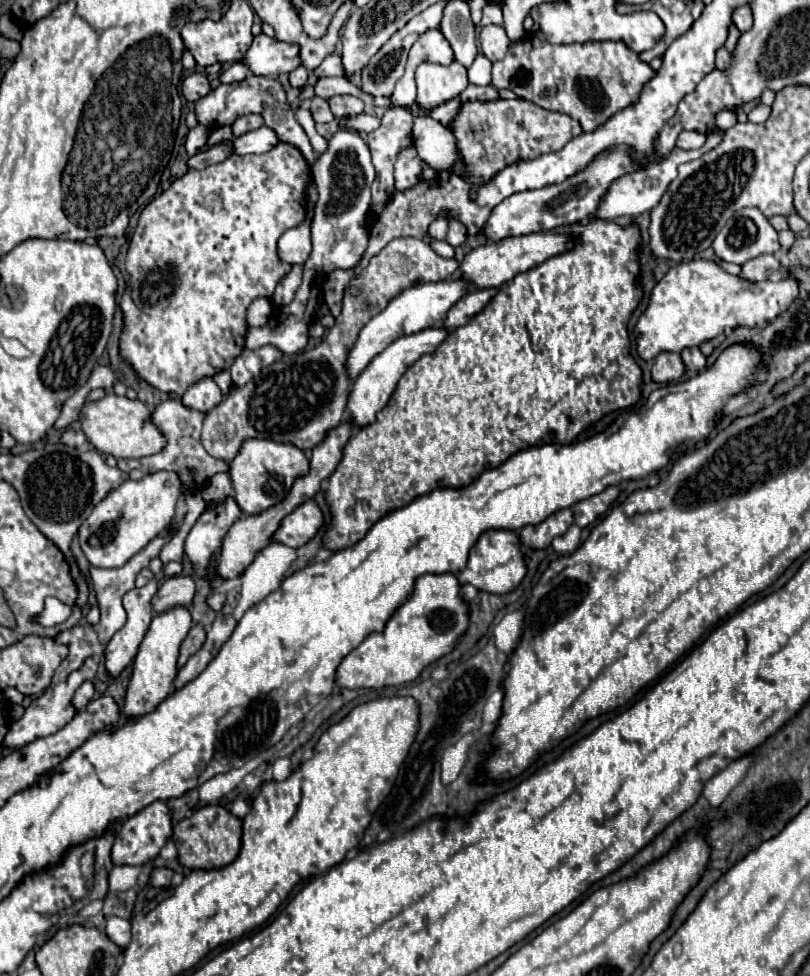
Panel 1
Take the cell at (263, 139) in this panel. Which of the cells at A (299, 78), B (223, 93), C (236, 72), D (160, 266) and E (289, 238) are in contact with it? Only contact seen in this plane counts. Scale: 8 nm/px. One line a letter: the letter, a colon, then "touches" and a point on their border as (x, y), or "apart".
A: apart
B: touches (274, 130)
C: apart
D: touches (257, 153)
E: apart

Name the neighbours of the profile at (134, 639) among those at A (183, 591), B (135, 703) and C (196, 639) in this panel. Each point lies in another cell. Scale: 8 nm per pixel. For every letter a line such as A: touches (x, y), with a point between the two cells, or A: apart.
A: touches (152, 597)
B: touches (143, 639)
C: apart

